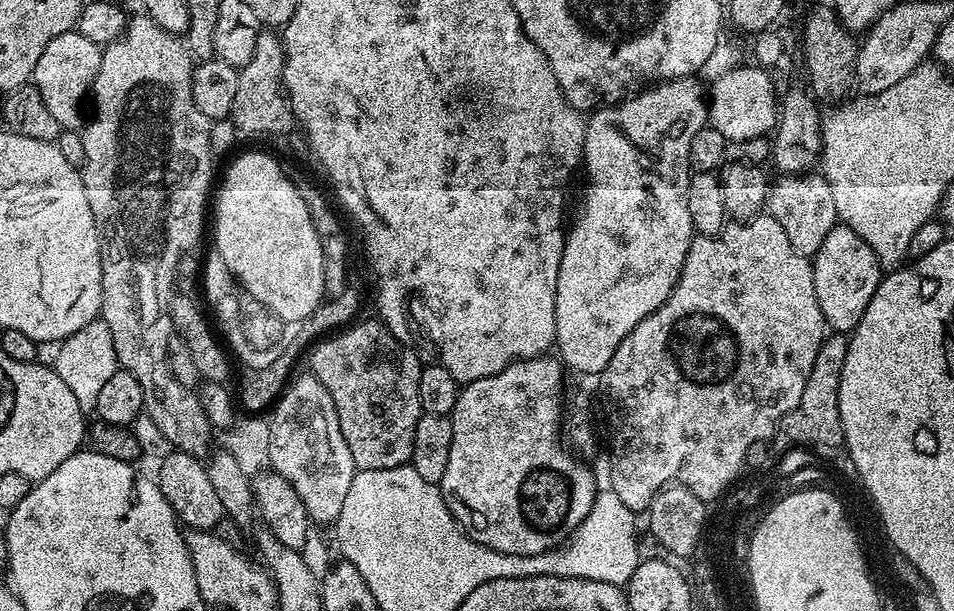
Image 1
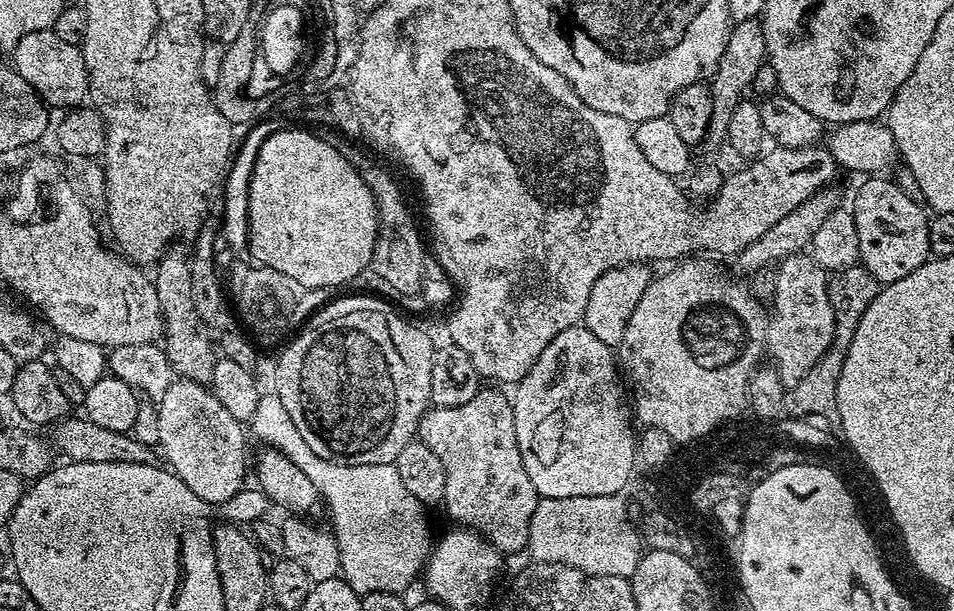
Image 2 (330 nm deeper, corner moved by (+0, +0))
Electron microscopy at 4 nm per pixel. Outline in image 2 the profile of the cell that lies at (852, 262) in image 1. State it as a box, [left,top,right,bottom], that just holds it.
[850,174,932,286]

